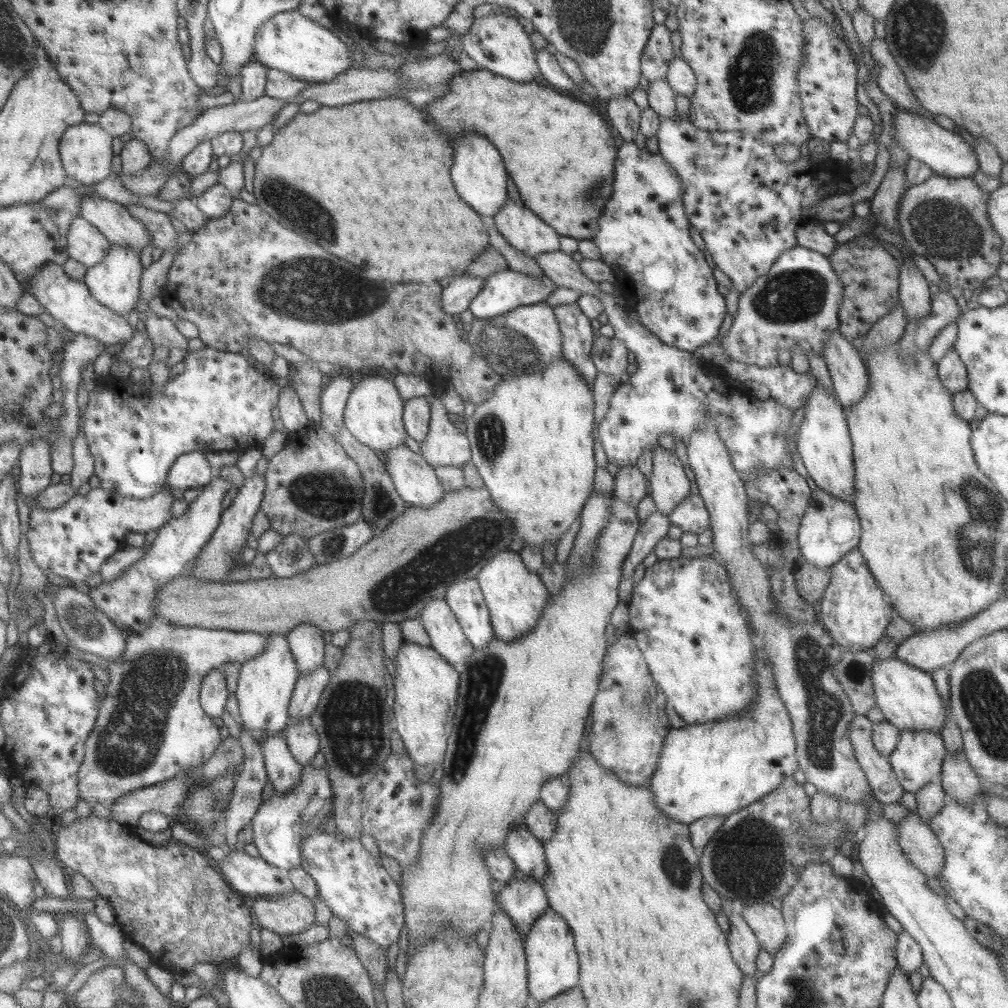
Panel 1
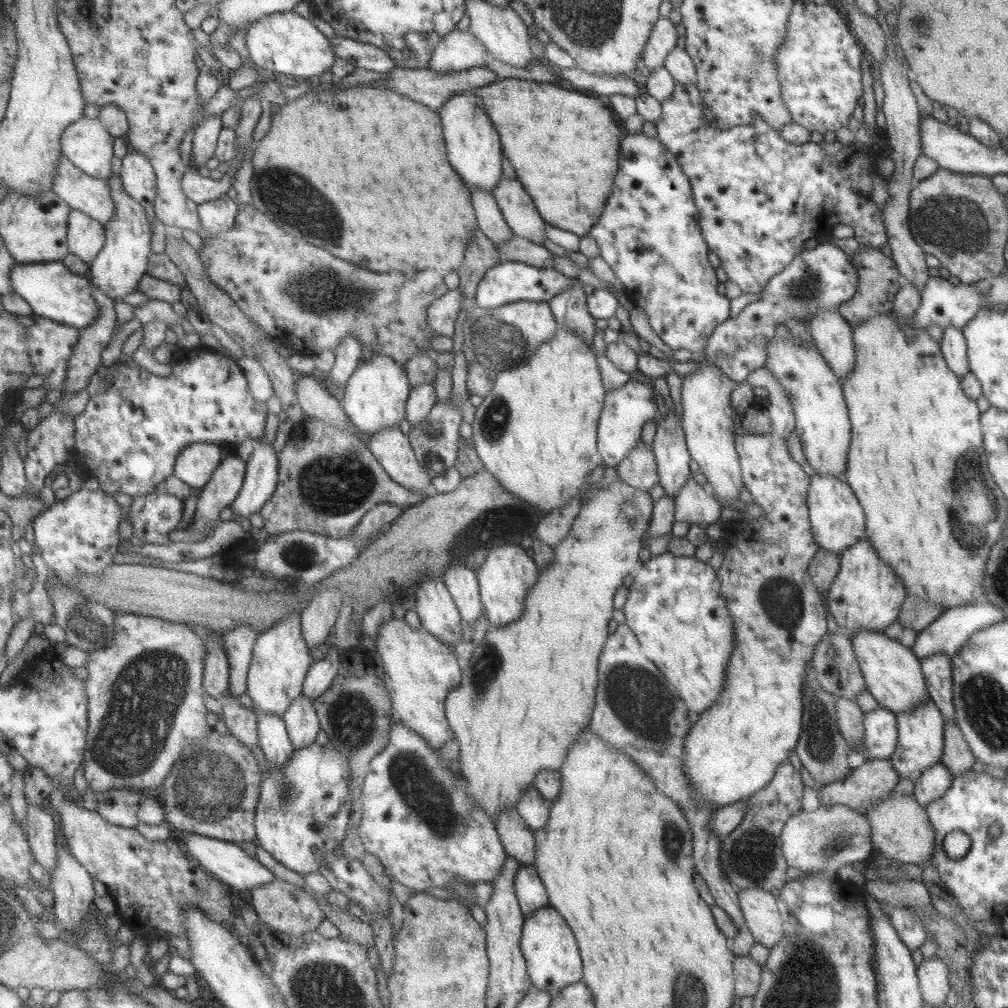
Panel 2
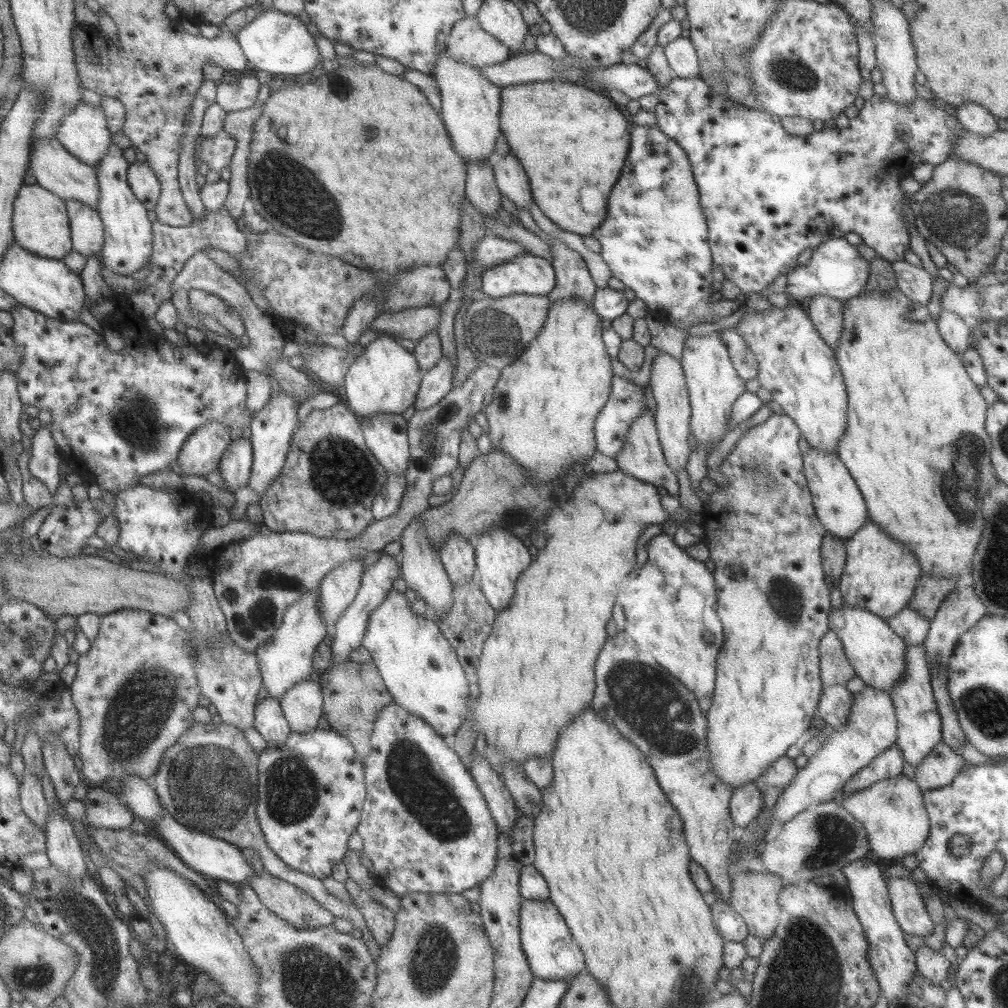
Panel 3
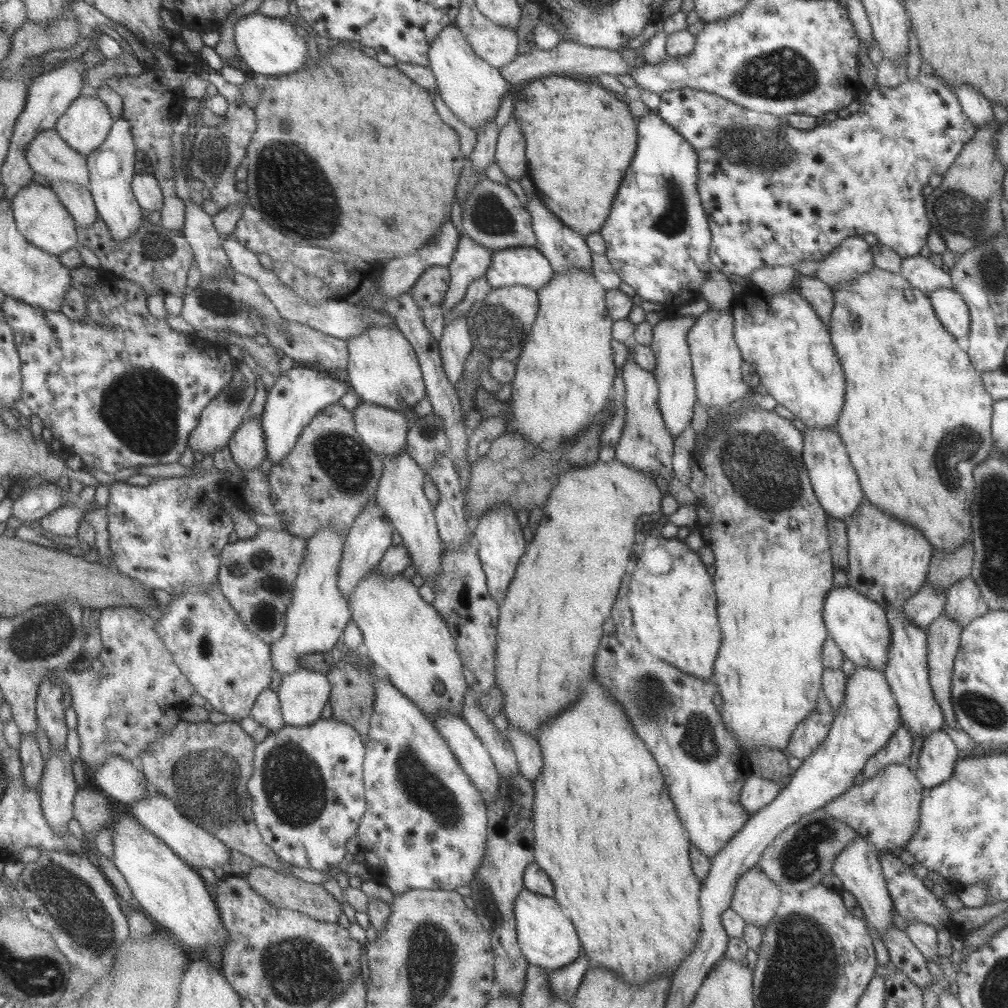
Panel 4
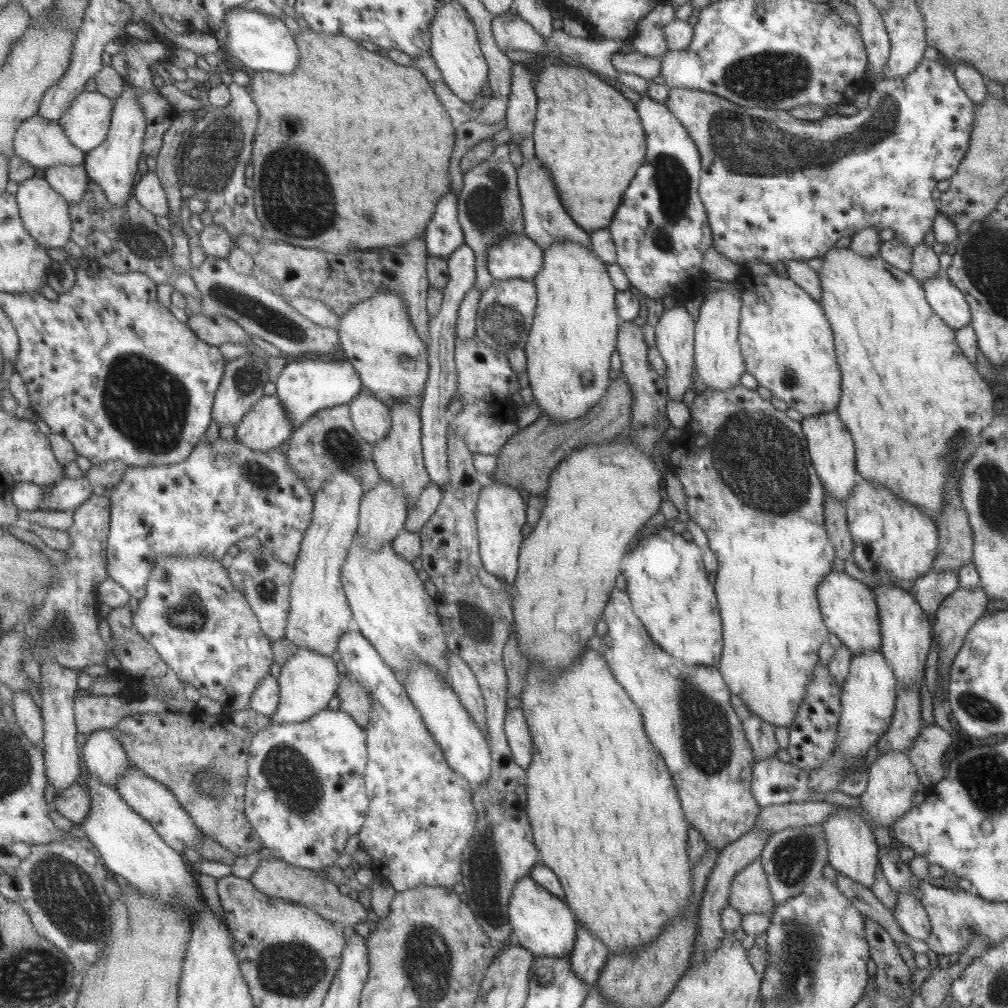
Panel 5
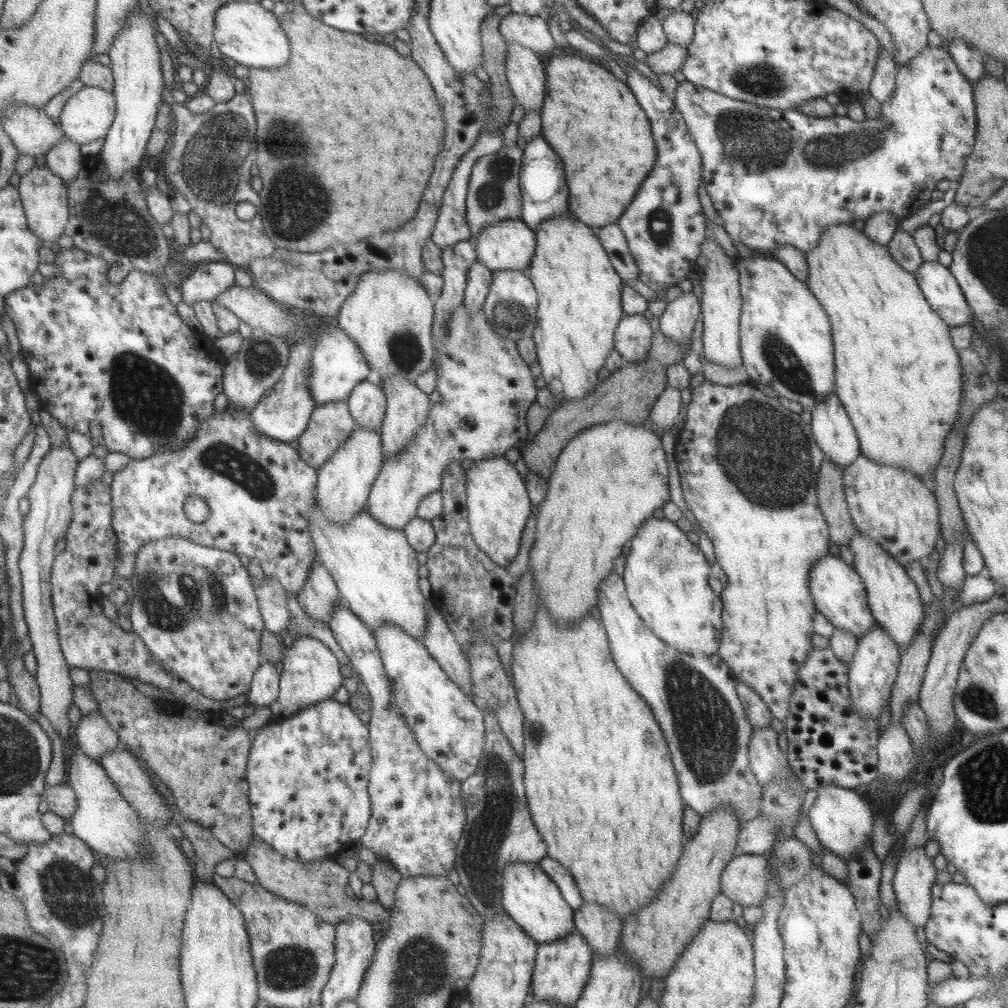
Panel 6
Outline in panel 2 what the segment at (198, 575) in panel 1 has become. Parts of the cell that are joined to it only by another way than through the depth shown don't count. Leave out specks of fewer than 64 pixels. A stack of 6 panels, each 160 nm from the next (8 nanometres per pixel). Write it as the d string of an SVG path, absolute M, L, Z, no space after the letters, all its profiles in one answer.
M263 436L254 441L253 452L246 462L245 477L237 497L230 503L233 515L249 519L253 513L258 513L263 504L271 498L277 483L277 455L270 443L265 443Z

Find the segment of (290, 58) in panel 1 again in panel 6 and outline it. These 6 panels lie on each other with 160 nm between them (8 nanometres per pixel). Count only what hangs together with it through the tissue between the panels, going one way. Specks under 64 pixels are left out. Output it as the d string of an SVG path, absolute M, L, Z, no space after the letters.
M227 2L215 13L214 41L217 50L227 64L233 62L247 68L278 68L285 66L290 57L288 38L281 28L278 18L263 9L259 3Z

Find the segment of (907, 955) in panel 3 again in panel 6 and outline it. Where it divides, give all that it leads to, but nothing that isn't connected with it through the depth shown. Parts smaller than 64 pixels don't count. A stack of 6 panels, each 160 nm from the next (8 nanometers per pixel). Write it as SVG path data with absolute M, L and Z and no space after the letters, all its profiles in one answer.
M821 784L815 788L816 797L813 805L809 809L808 820L812 826L818 842L822 848L828 850L831 854L837 855L844 861L851 855L871 843L871 823L873 822L873 815L869 809L869 804L865 801L864 795L858 789L846 789L833 784Z

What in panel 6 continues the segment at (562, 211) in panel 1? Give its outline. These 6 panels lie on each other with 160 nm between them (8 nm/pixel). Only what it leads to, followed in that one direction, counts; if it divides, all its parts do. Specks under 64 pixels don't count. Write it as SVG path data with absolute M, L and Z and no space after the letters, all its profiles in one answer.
M563 51L544 64L544 71L545 97L540 108L540 135L563 162L567 174L568 210L579 222L593 229L615 223L655 162L649 122L626 83L615 78L599 61L575 51Z

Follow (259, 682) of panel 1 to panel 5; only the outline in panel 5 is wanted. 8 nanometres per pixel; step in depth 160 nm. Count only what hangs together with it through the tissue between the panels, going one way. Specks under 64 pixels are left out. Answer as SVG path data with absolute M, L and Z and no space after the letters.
M335 471L319 490L314 491L311 521L302 536L292 568L290 605L284 628L284 638L298 648L335 657L337 641L351 622L352 614L339 575L355 539L363 493L359 479L347 471Z

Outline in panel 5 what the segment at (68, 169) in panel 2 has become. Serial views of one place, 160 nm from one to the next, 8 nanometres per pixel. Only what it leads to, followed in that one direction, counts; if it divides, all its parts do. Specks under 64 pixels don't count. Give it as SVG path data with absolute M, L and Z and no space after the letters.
M37 114L28 118L18 129L15 135L14 147L16 154L24 159L33 168L47 171L54 166L68 164L69 166L83 165L86 153L71 142L66 131L58 121L43 118Z

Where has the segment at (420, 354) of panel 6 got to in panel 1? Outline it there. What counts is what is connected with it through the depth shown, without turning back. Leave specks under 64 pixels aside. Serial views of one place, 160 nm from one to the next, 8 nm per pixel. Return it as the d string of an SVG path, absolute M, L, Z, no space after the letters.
M376 373L358 376L354 378L354 387L348 394L342 424L356 442L383 458L389 450L404 445L406 433L402 423L403 405L394 381L387 381Z

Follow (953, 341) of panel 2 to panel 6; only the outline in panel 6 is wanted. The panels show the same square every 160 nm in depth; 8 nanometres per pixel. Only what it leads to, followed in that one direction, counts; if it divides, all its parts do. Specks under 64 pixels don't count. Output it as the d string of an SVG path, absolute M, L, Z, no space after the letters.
M923 261L914 277L924 299L946 325L952 328L974 322L972 310L946 266L937 261Z

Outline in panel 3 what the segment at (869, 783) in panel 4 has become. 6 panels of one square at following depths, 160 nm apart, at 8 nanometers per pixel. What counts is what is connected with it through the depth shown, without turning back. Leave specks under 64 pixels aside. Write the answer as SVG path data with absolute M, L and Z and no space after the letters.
M903 775L885 778L863 790L841 795L837 802L866 830L870 855L875 859L914 855L927 838L930 820L922 801L922 792L913 778L907 779Z

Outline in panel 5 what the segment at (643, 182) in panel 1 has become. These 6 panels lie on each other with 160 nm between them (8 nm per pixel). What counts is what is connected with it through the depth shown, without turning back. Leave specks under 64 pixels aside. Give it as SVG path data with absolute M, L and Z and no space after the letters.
M645 95L639 99L635 108L645 132L647 150L645 150L645 162L639 166L627 190L623 192L623 198L621 198L623 204L617 206L608 224L611 242L615 245L615 263L621 267L633 288L636 288L647 300L677 296L679 304L683 304L691 300L695 294L702 292L703 252L712 244L705 207L698 195L700 156L688 132L665 107L665 104L657 103L651 100L649 95Z

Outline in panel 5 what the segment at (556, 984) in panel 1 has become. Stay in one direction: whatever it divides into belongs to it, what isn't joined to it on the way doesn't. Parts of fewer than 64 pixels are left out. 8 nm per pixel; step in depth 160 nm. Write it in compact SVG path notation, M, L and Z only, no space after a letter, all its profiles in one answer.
M528 875L521 877L513 885L508 902L507 922L511 926L515 944L523 947L534 958L569 958L579 926L566 902L535 884Z

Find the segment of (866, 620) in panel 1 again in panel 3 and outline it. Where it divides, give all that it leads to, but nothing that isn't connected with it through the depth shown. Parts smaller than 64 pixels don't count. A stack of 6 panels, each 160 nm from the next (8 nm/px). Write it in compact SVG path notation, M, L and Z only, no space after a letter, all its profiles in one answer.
M867 520L844 542L846 559L838 589L842 604L862 607L871 614L888 619L906 607L921 577L914 554L893 540L871 520Z

